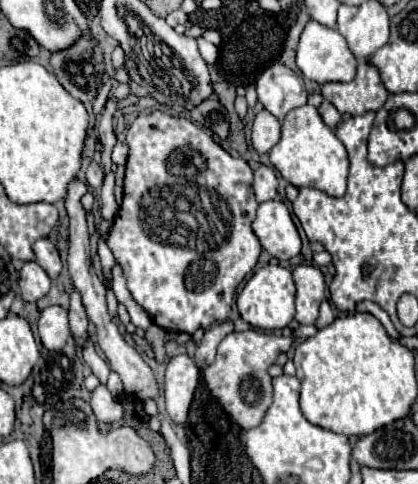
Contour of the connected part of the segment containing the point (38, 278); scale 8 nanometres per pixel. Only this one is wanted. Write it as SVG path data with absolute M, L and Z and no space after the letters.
M25 262L19 272L19 288L25 302L37 302L49 292L51 280L37 262Z

